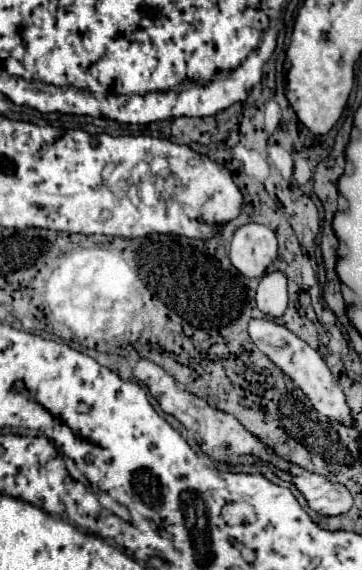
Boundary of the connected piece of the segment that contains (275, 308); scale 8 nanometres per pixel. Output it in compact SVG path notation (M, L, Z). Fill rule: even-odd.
M282 272L266 274L258 286L258 308L272 318L280 318L286 312L286 306L288 306L286 276Z

